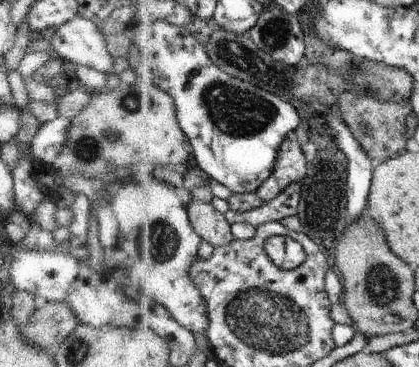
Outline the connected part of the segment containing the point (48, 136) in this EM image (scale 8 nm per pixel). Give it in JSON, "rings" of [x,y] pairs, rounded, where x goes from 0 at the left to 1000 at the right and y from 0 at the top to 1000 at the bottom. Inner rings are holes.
{"rings":[[[138,316],[122,332],[98,341],[76,379],[72,417],[86,439],[122,450],[158,390],[169,327]]]}

